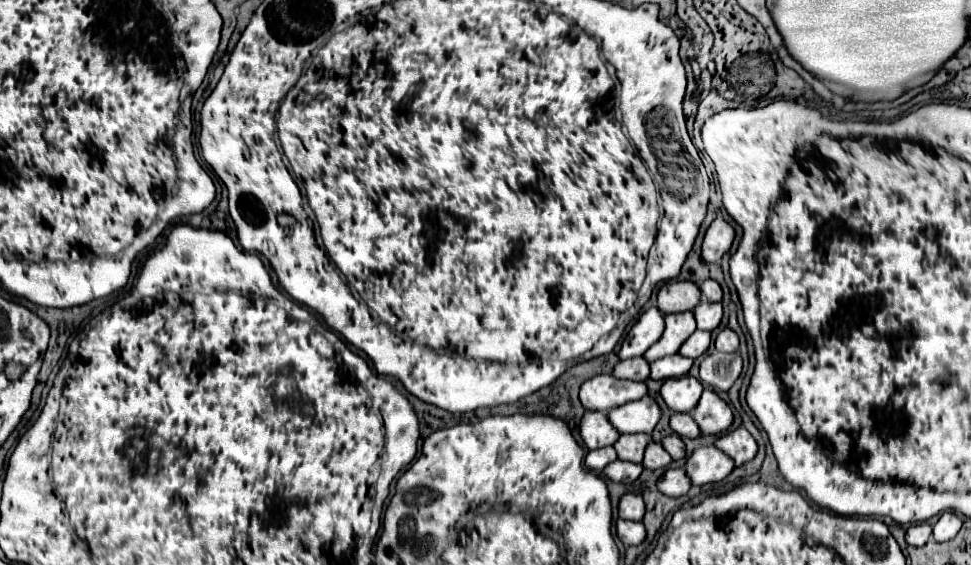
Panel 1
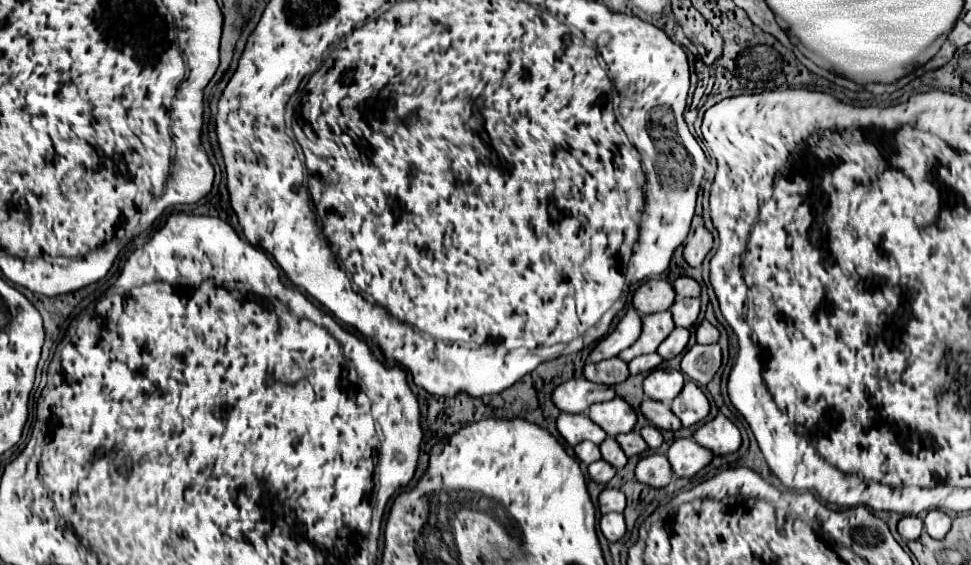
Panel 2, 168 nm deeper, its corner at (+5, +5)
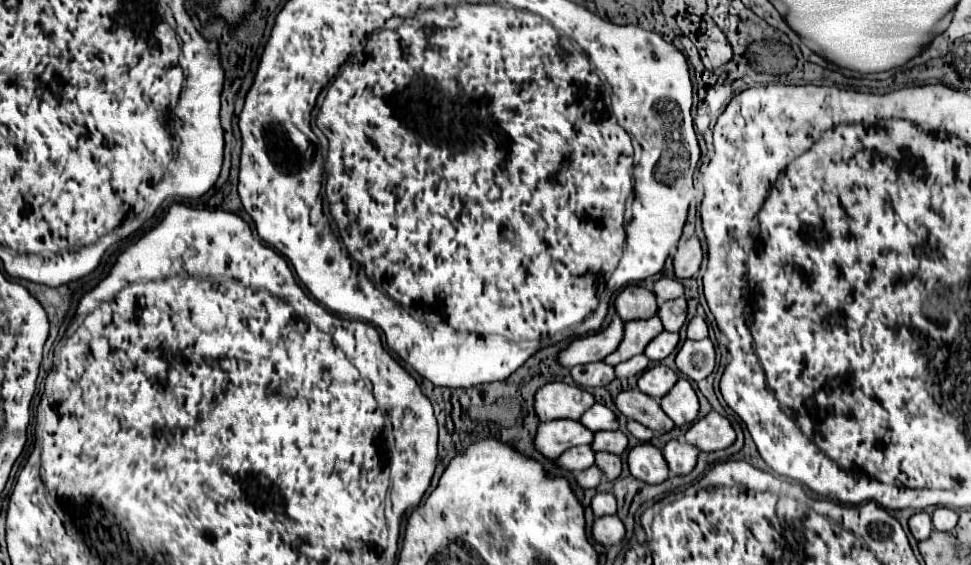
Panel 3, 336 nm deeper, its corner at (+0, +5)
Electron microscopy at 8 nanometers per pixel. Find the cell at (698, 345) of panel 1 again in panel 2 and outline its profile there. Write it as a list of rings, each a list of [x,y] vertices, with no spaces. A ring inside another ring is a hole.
[[[676,327],[676,329],[666,337],[666,341],[658,347],[658,353],[660,353],[664,359],[672,359],[672,357],[680,355],[680,353],[688,347],[688,341],[690,341],[690,331]]]

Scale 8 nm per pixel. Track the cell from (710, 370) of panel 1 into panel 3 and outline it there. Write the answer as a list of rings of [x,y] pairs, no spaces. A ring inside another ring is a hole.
[[[685,339],[681,349],[677,351],[675,365],[691,381],[705,379],[715,367],[713,343],[709,339],[701,339],[701,341]]]

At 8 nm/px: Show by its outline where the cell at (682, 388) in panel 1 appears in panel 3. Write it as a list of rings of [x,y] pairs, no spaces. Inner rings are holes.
[[[663,363],[659,365],[651,365],[647,371],[643,371],[637,379],[637,387],[653,397],[653,399],[661,399],[663,395],[669,393],[669,389],[677,383],[677,373],[669,367],[665,367]]]

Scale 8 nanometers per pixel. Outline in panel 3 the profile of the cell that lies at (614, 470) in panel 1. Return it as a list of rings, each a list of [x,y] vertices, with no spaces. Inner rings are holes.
[[[593,465],[593,467],[585,469],[585,471],[581,471],[575,479],[577,479],[579,487],[583,487],[583,489],[591,489],[591,487],[597,487],[597,485],[599,485],[599,481],[601,481],[601,471]]]

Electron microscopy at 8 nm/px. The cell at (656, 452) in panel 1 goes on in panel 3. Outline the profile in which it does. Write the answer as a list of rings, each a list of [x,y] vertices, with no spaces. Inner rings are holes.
[[[601,431],[593,435],[591,449],[597,451],[607,451],[607,453],[617,453],[621,455],[627,449],[627,437],[621,431]]]

